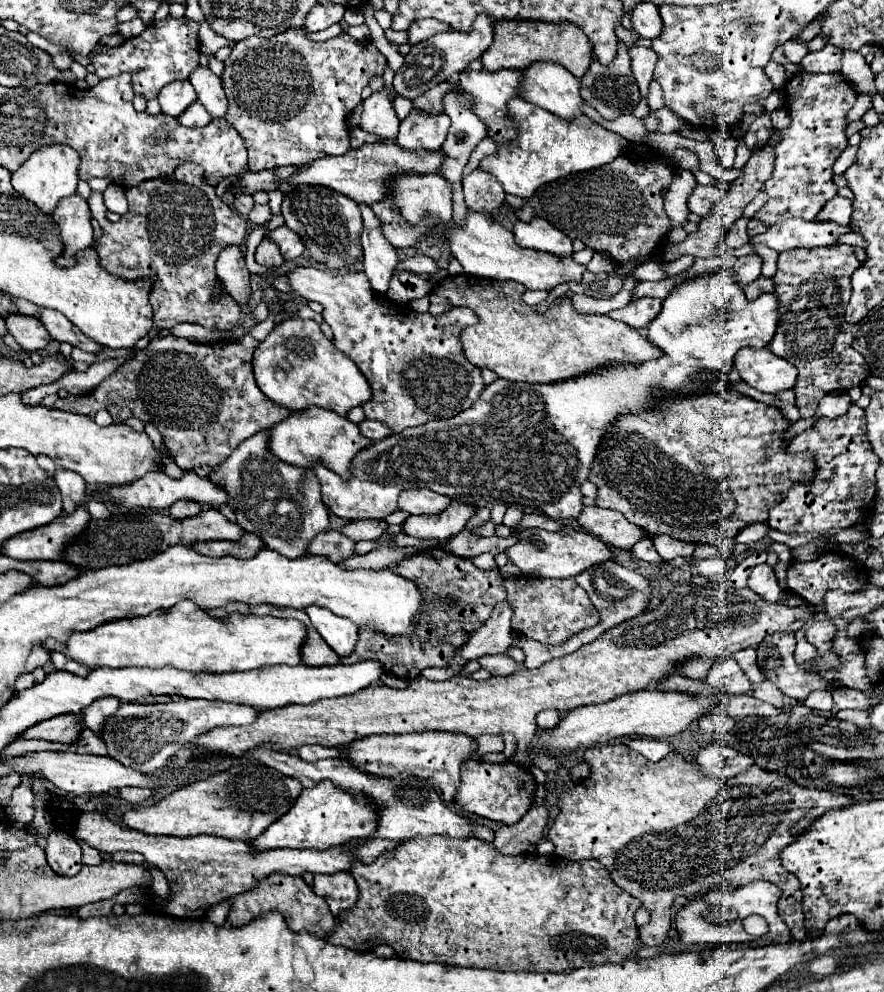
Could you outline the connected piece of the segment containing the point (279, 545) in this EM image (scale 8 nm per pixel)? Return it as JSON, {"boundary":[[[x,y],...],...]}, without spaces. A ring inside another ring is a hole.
{"boundary":[[[268,430],[244,440],[226,462],[218,464],[208,480],[228,492],[228,506],[236,514],[236,524],[260,536],[266,548],[288,558],[304,556],[312,538],[328,528],[328,508],[320,498],[320,484],[314,472],[290,466],[270,454]]]}

